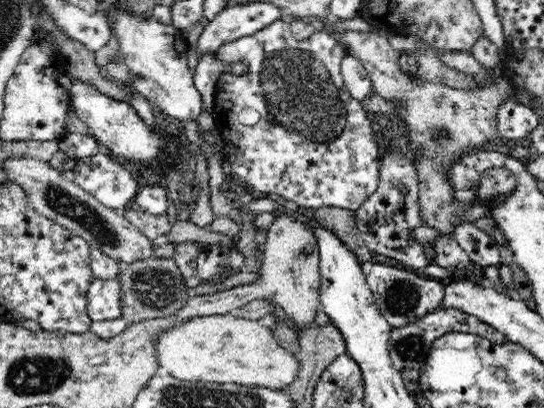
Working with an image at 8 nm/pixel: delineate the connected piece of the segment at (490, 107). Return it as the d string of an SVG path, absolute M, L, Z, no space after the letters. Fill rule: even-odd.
M375 30L371 33L345 31L338 35L341 46L348 51L348 54L355 59L361 60L372 82L372 90L378 93L379 96L386 97L395 106L397 117L403 120L406 127L404 134L409 140L409 147L415 153L414 165L416 166L419 180L418 200L422 221L425 221L426 226L439 230L440 238L453 236L453 228L463 224L459 215L463 211L467 211L469 206L455 201L455 197L452 197L450 183L444 181L443 170L439 169L439 167L443 167L444 164L450 164L465 152L475 152L477 149L485 147L489 139L494 139L494 137L499 135L496 120L499 106L507 97L513 97L516 91L507 79L491 81L489 85L479 85L473 89L461 89L446 87L442 84L430 83L407 76L398 67L397 59L399 55L395 53L395 49L389 43L388 36L389 34L385 30Z

